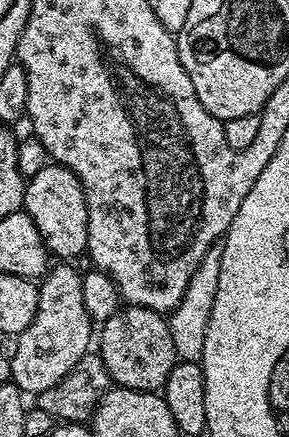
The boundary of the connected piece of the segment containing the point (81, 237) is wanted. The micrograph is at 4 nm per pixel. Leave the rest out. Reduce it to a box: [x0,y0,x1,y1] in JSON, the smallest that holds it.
[23,162,88,261]

